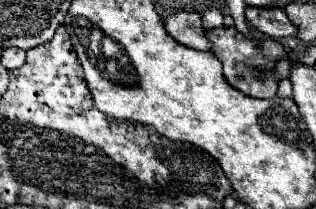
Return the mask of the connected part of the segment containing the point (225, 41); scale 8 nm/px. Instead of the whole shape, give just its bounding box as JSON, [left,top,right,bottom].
[210,27,286,99]

